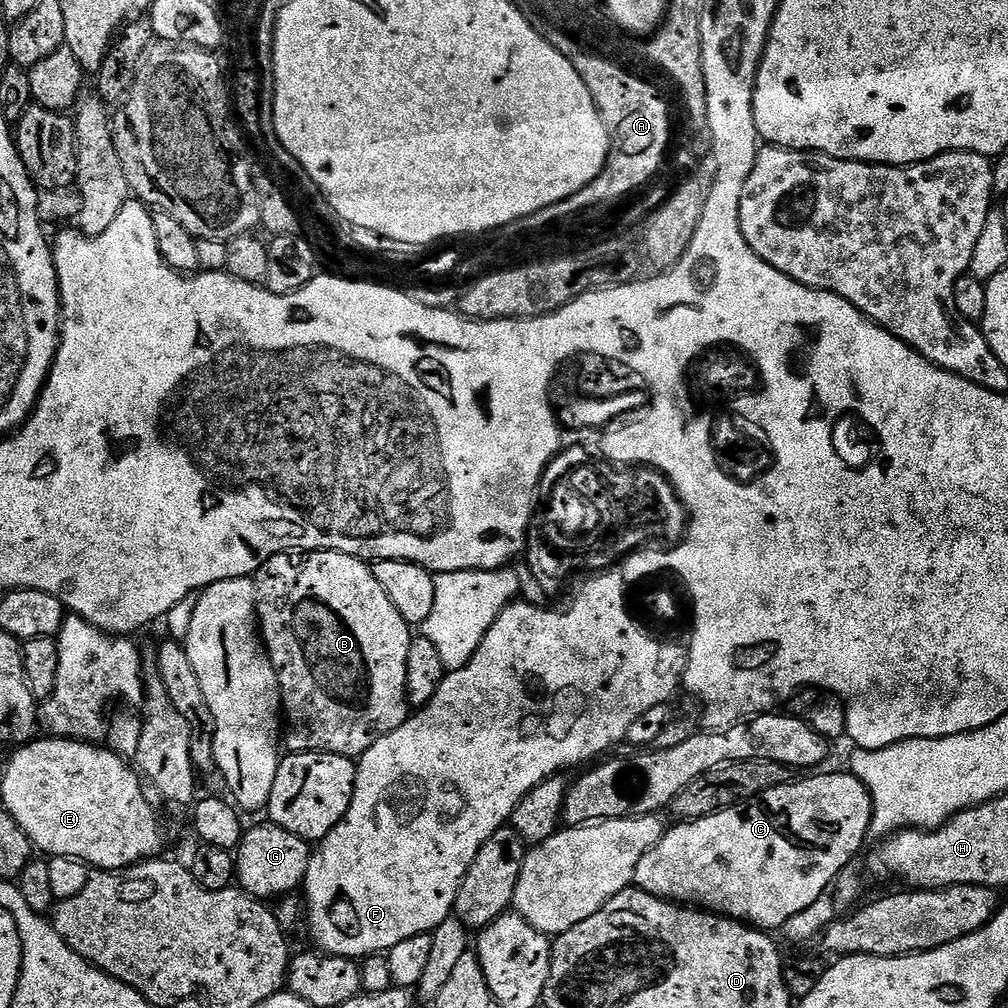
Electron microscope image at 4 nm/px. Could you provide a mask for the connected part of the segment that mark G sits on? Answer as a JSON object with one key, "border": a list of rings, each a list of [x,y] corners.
{"border":[[[263,822],[257,828],[249,827],[240,840],[239,848],[235,849],[236,880],[239,887],[249,896],[255,896],[265,902],[271,901],[271,896],[283,898],[295,893],[301,887],[306,878],[306,870],[312,861],[313,849],[309,841],[304,840],[298,834],[290,834],[290,830],[282,830],[282,826],[271,822]]]}

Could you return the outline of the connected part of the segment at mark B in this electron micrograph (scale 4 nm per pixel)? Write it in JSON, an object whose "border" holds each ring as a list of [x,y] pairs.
{"border":[[[285,550],[274,553],[254,573],[254,583],[256,585],[256,614],[262,639],[280,683],[280,702],[283,715],[286,717],[286,731],[283,733],[282,740],[289,753],[333,752],[339,756],[358,758],[363,752],[370,750],[370,746],[374,746],[374,742],[378,742],[378,738],[398,730],[408,721],[410,705],[406,664],[414,632],[404,621],[402,614],[398,614],[394,602],[390,602],[386,590],[382,590],[382,586],[378,586],[378,578],[374,578],[371,567],[365,561],[361,560],[359,556],[331,550]]]}

